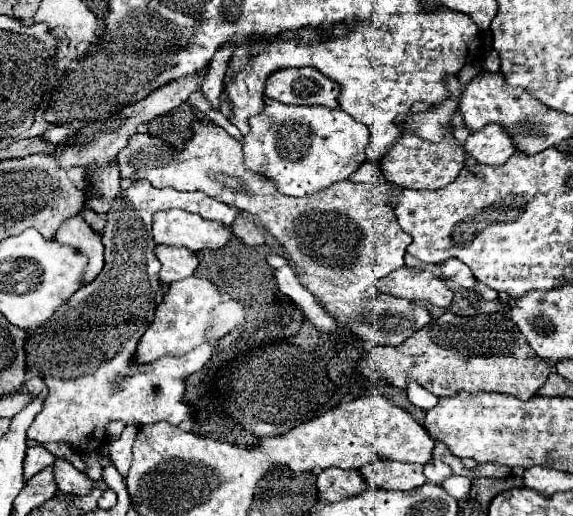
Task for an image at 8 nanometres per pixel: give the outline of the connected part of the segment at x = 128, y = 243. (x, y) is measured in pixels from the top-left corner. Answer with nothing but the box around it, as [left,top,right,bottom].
[25,180,239,450]

